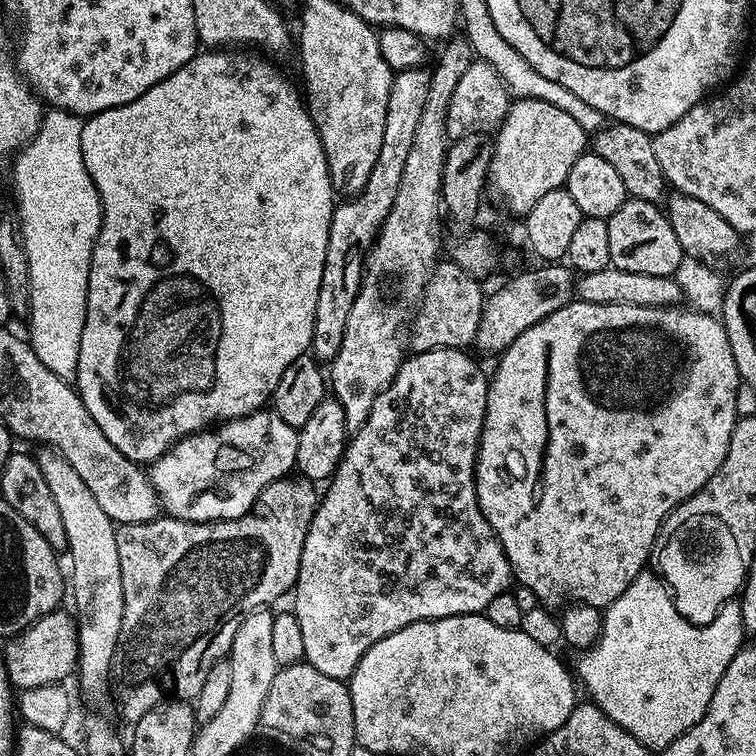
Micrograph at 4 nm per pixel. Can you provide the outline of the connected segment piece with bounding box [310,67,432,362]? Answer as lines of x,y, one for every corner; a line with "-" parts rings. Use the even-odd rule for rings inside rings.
427,67
397,72
390,86
390,103
386,105
386,126
382,133
382,150
374,158
374,170
366,178
366,186
356,196
341,199
333,207
330,218
330,242
326,246
326,266
322,270
322,290
318,290
318,310
314,318
311,355
317,361
331,362
342,346
346,334
346,320
354,298
358,298
360,283
364,277
364,257
372,249
372,243
384,225
386,214
398,198
398,186
406,167
410,146
414,146
414,134
418,134
418,118
422,118
422,106
426,106
426,94
430,94
431,71

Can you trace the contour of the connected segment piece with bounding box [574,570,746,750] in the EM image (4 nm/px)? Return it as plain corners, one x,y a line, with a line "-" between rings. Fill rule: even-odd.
645,570
638,574
638,578
634,578
634,582
630,582
630,586
626,586
626,590
622,590
622,594
618,597
617,600
613,604
610,605
609,608
603,609
604,613
604,625
602,626
602,630
600,631
600,636
597,638
596,643
592,645
591,648
587,649
583,653
584,656
581,658
580,661
577,662
576,668
574,664
574,672
575,675
578,677
579,683
582,685
584,683
584,688
586,691
589,692
591,703
596,704
599,708
601,708
604,713
608,715
610,719
614,721
615,724
618,726
622,726
622,730
626,730
631,734
634,738
638,738
638,742
642,742
647,746
647,748
653,750
663,750
666,746
670,746
670,742
674,742
678,739
682,734
686,734
689,730
699,722
701,718
706,714
706,706
710,706
710,698
714,698
714,690
718,690
718,682
722,682
722,674
726,674
726,666
730,666
730,662
736,655
740,653
740,649
744,647
746,643
746,633
744,631
744,623
742,622
742,610
740,609
739,603
736,602
729,602
722,606
722,610
719,614
714,618
714,622
710,622
709,624
691,624
689,620
683,614
677,610
676,605
672,603
671,595
667,588
664,587
663,580
660,579
659,575
655,571
652,570

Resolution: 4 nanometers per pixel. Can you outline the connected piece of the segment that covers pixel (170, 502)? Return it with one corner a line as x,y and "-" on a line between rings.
261,410
259,412
251,412
249,416
242,418
234,418
233,420
225,420
203,432
196,432
193,436
183,436
177,444
172,445
171,450
165,456
160,456
150,466
150,479
157,496
160,498
161,509
167,515
172,516
175,520
189,520
195,524
205,524
211,520
236,520
242,514
246,514
254,506
254,502
258,498
258,494
262,494
262,490
266,486
270,486
270,482
285,479
296,467
296,455
298,454
298,432
297,429
286,426
286,422
282,422
282,418
278,418
278,414
273,411

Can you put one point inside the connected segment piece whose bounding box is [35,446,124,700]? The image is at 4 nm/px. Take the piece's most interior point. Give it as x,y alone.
96,583

